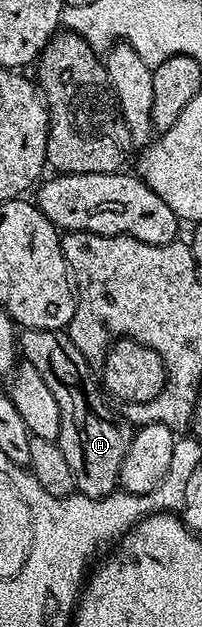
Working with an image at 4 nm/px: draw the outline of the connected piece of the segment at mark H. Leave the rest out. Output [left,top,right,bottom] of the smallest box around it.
[17,328,135,500]

